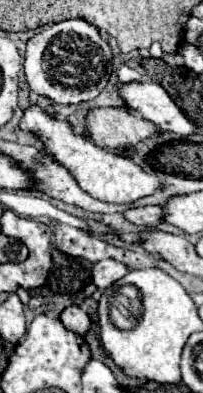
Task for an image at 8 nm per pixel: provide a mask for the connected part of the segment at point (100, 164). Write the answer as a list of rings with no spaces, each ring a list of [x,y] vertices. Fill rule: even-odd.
[[[35,105],[25,109],[19,127],[37,133],[45,143],[45,151],[49,155],[53,155],[61,165],[65,165],[75,175],[79,187],[95,199],[109,201],[109,203],[133,203],[135,199],[141,199],[145,195],[153,195],[161,187],[161,181],[155,171],[149,173],[141,165],[125,159],[123,155],[95,147],[89,141],[89,137],[75,135],[67,121],[59,121]]]

